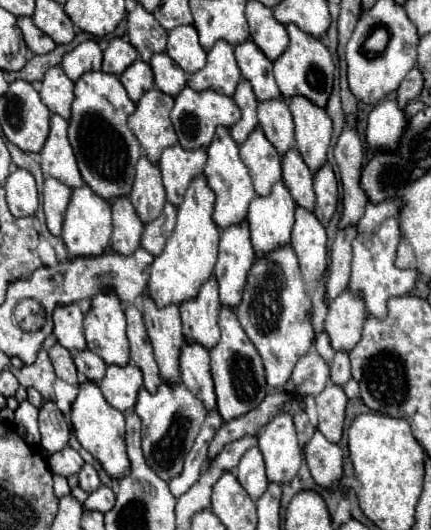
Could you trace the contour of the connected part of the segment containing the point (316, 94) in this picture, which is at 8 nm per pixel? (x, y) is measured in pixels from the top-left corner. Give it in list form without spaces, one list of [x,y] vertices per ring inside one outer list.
[[[287,24],[287,32],[289,32],[289,46],[273,62],[277,86],[279,86],[279,90],[285,98],[301,94],[301,96],[309,98],[311,102],[315,102],[317,106],[325,108],[325,102],[327,102],[327,98],[331,94],[331,88],[333,88],[333,70],[335,70],[331,52],[327,50],[327,46],[321,40],[303,32],[295,24]]]

